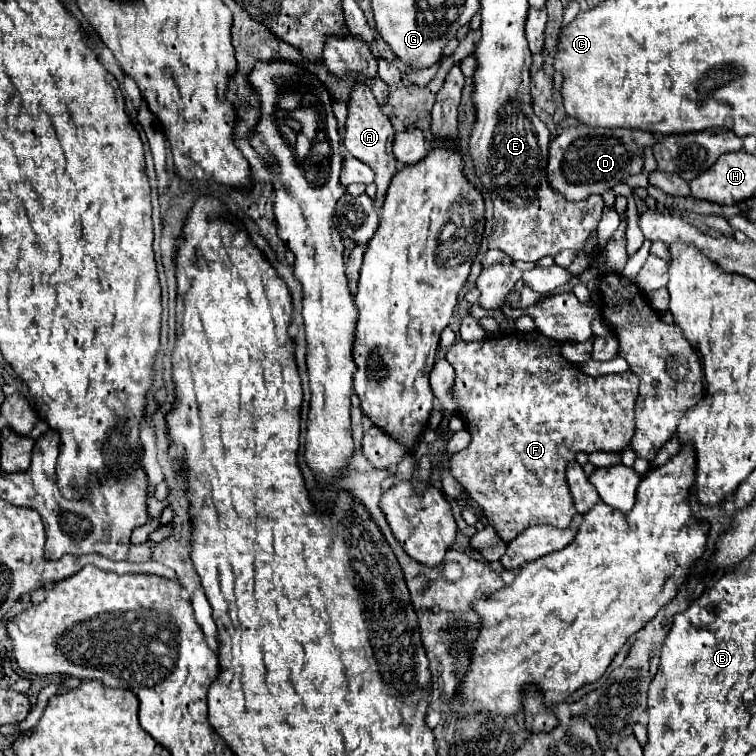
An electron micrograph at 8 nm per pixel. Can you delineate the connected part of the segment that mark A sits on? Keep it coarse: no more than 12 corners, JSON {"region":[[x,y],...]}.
{"region":[[366,85],[348,101],[344,147],[376,173],[374,205],[398,171],[394,127]]}

